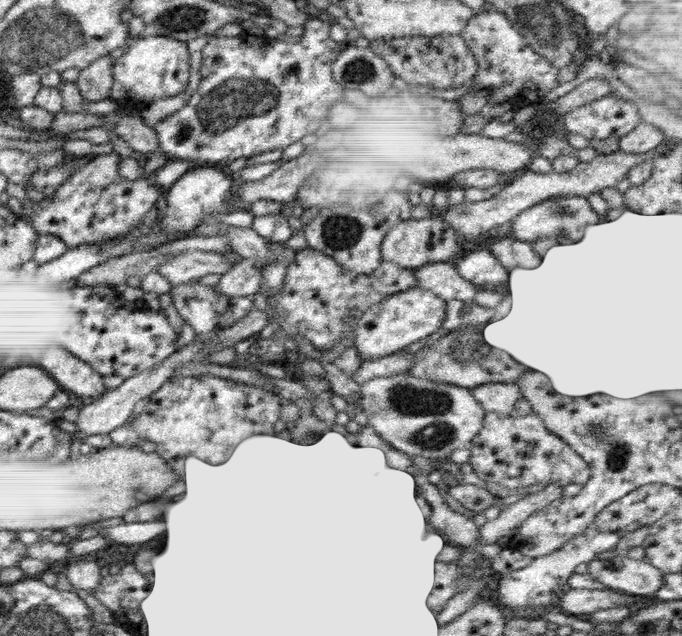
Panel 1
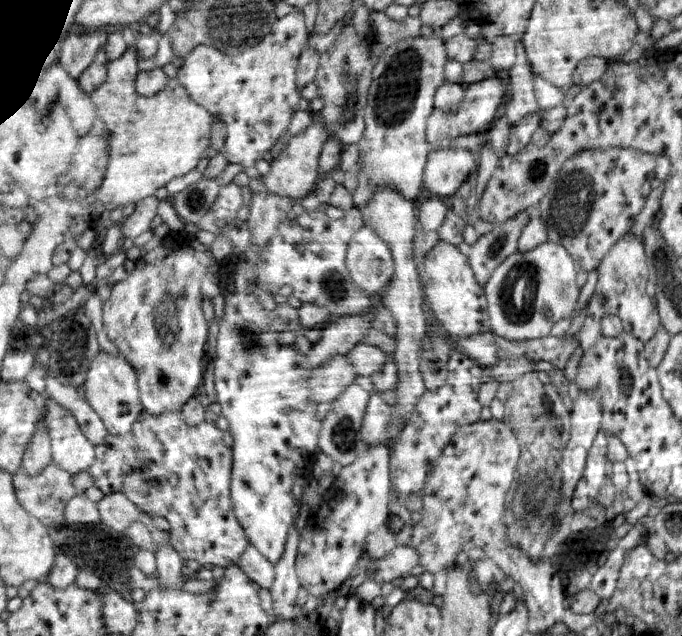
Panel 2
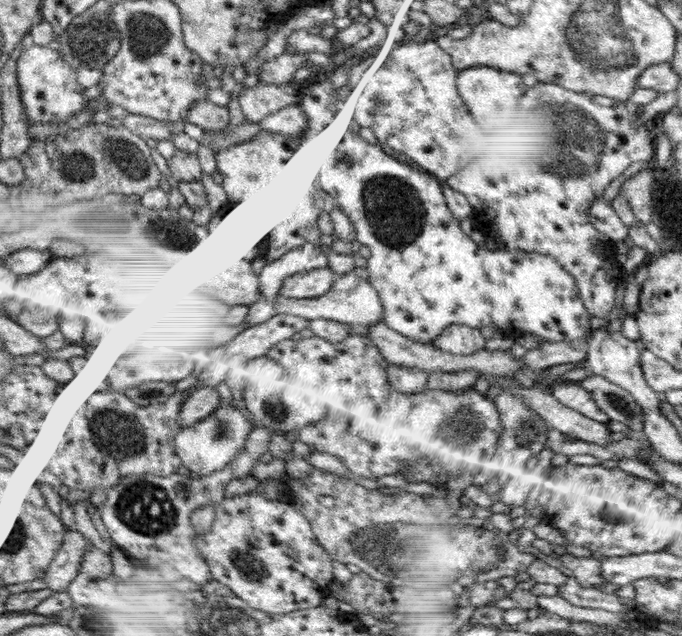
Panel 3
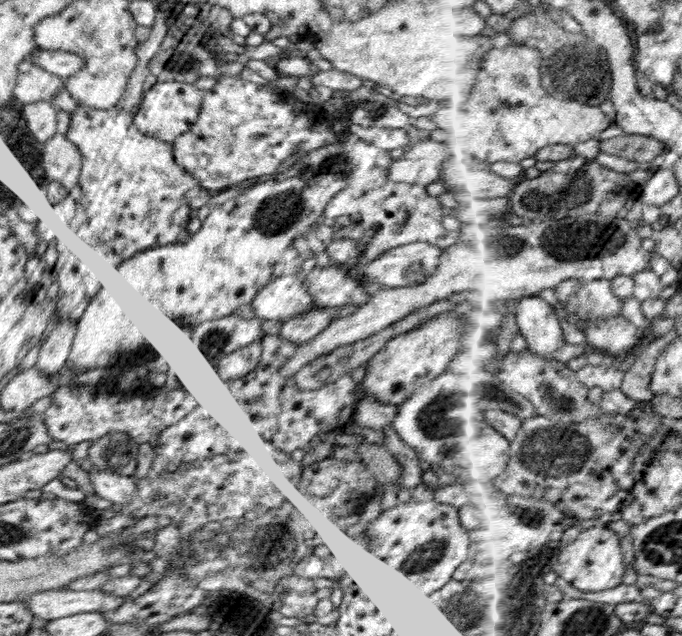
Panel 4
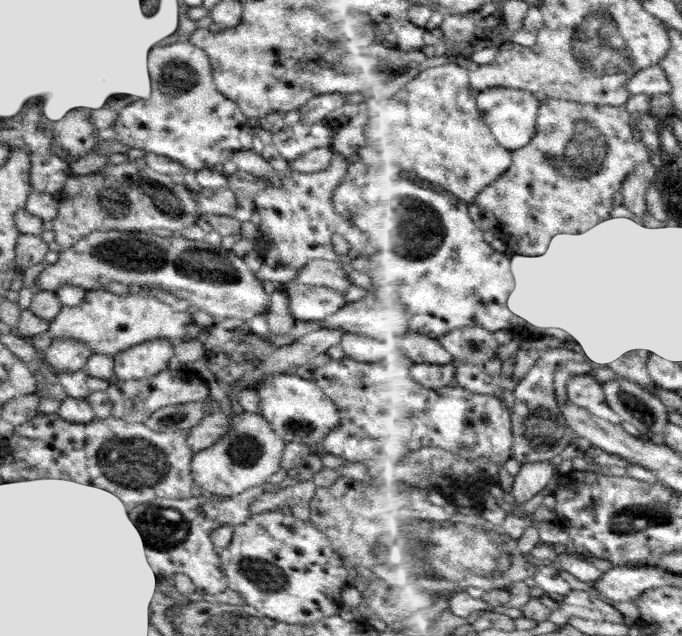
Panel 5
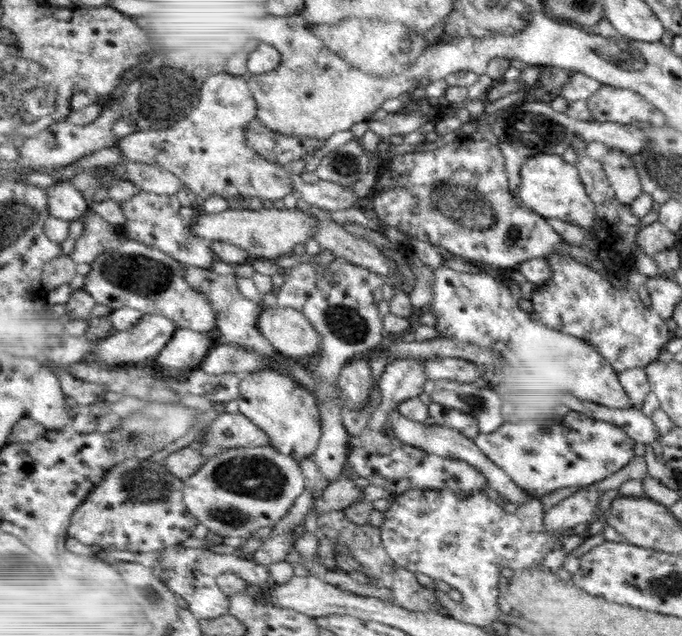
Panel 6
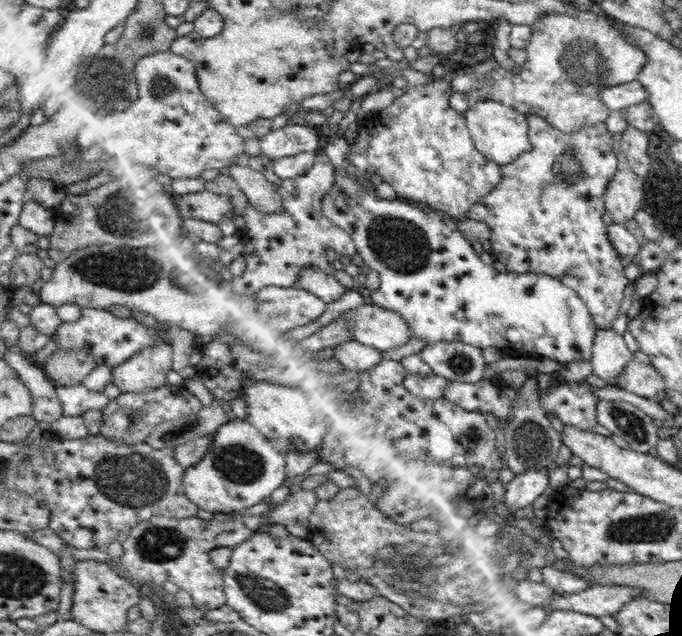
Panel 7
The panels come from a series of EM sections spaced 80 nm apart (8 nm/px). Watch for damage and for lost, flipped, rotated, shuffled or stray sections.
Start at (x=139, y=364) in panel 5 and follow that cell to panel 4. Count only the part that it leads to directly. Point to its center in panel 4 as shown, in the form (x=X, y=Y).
(x=541, y=329)

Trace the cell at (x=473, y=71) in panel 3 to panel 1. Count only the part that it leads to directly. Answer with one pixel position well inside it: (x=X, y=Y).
(x=155, y=67)

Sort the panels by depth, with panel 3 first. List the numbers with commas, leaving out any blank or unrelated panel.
3, 5, 7, 4, 2, 6, 1

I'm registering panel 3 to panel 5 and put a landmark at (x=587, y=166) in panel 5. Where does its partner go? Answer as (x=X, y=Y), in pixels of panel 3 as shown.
(x=578, y=161)

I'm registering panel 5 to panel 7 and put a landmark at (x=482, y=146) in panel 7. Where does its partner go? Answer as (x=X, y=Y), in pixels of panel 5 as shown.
(x=497, y=130)

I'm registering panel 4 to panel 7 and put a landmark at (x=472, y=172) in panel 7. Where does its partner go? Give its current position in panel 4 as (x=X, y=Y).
(x=202, y=147)

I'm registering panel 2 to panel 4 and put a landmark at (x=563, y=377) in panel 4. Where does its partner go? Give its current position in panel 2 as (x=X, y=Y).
(x=512, y=161)

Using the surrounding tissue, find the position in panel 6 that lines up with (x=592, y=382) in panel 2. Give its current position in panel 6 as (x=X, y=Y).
(x=288, y=587)

